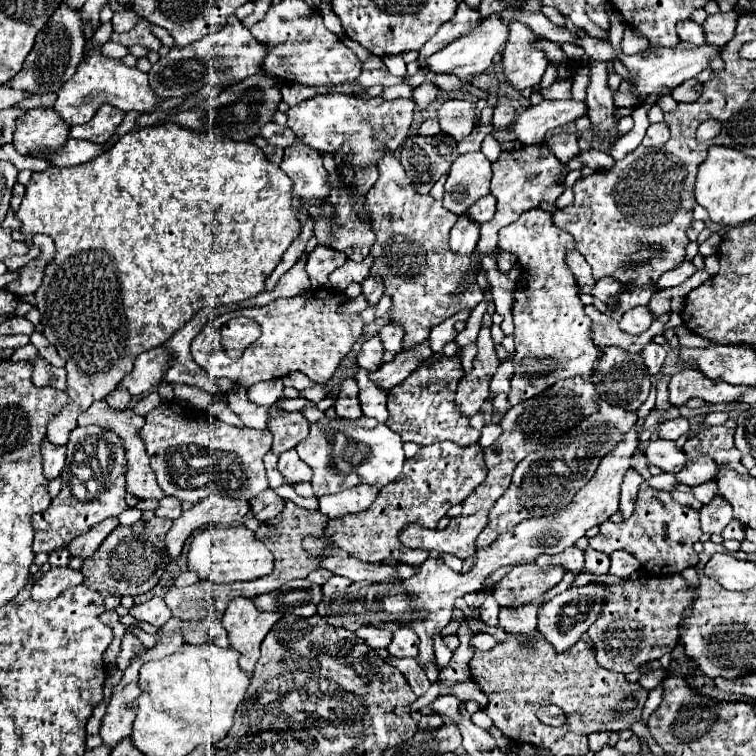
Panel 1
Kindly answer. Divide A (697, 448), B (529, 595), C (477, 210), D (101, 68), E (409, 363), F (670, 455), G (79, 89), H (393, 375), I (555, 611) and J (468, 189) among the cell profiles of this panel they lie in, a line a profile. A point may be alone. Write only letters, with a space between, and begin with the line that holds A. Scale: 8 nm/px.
A
B
C
D G
E H
F
I
J

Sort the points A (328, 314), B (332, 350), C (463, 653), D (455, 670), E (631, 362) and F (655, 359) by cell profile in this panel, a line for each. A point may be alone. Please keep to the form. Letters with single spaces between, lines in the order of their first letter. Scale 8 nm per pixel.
A B
C D
E
F

